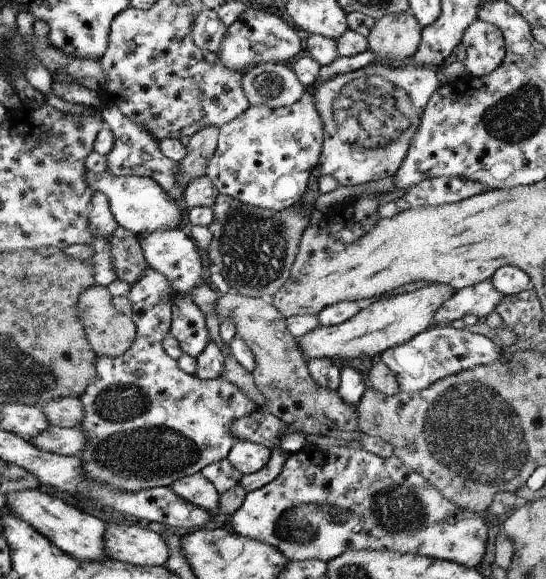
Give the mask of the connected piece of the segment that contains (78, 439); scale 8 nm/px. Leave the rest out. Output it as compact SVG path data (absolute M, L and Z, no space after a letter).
M51 425L45 432L31 438L29 442L35 448L41 448L43 452L79 456L87 448L89 436L80 427L67 428Z

